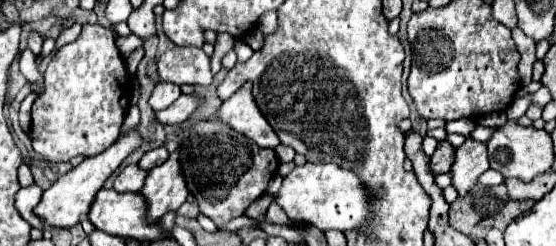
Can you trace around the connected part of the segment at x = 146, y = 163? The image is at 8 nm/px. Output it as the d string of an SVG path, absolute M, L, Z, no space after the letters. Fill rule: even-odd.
M162 146L162 148L154 148L154 150L150 150L150 152L146 152L146 154L142 156L142 160L138 162L138 166L140 166L142 170L152 170L154 166L166 162L166 158L168 158L168 150L166 150L164 146Z

